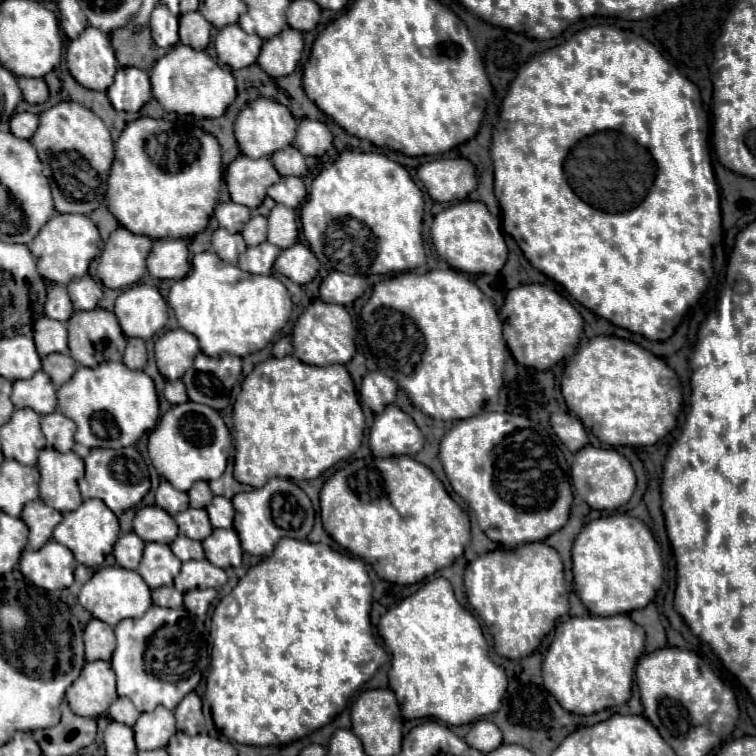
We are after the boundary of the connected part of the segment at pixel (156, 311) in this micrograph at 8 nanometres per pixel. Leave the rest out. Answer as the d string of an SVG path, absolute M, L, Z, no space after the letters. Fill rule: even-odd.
M134 284L116 298L114 314L126 336L148 340L166 326L168 304L154 286Z

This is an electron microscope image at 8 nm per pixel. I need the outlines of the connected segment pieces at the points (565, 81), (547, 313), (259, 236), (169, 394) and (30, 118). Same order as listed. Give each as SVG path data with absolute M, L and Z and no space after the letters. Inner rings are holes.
M616 26L585 28L572 36L568 42L537 54L530 59L530 62L526 62L518 70L518 76L512 80L508 94L502 102L500 122L496 124L492 134L490 157L494 164L494 194L502 208L504 230L516 240L526 260L536 270L544 272L548 278L562 284L568 290L568 294L582 306L610 320L612 324L626 328L634 334L640 334L648 340L668 340L678 320L684 316L684 312L692 304L696 304L698 298L704 294L710 278L724 278L727 256L730 256L735 237L740 232L736 230L726 234L726 230L722 228L724 200L712 167L708 143L709 128L708 116L703 109L696 84L684 78L670 62L666 62L666 58L662 58L662 54L648 40L632 36L630 30L620 30Z
M524 284L510 290L500 310L500 320L504 322L504 340L514 360L534 370L548 370L570 358L578 348L584 324L580 312L564 296L542 284Z
M252 216L250 222L246 222L244 230L242 230L242 238L246 240L248 246L258 246L266 240L266 218L264 216Z
M174 380L174 382L166 382L166 388L164 388L164 398L170 402L170 404L182 404L186 402L186 388L182 386L180 380Z
M22 112L22 114L14 114L10 118L10 130L14 136L18 138L26 138L30 140L34 136L34 130L38 128L38 116L32 112Z

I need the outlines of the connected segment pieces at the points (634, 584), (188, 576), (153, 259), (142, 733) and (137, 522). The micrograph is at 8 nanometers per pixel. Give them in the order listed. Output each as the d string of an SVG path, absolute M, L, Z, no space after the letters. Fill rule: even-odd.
M612 514L592 520L582 528L572 546L574 586L594 616L628 614L644 608L662 586L662 556L650 528L628 514Z
M208 560L198 562L184 562L180 568L180 574L174 578L174 586L178 592L188 590L204 590L204 588L220 588L226 584L226 572L222 568L216 568Z
M154 240L148 256L148 272L160 280L180 280L188 274L188 248L184 240Z
M158 706L152 712L140 714L138 722L134 724L134 734L136 734L138 750L164 748L170 736L176 734L174 712L166 710L164 706Z
M146 506L136 512L134 518L134 532L144 542L160 542L170 544L178 536L178 526L166 510L158 506Z

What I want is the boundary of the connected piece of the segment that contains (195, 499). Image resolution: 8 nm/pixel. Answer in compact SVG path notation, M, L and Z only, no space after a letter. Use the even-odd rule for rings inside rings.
M196 482L188 490L188 496L190 496L190 506L192 508L206 508L212 502L212 498L214 498L208 482Z

